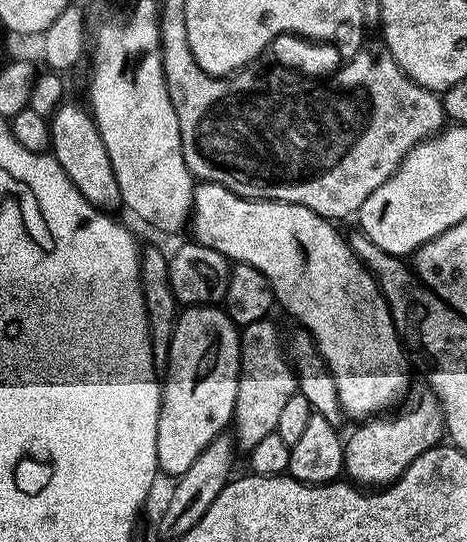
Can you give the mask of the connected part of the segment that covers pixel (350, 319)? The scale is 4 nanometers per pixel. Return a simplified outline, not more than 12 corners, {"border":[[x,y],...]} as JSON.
{"border":[[193,192],[191,230],[259,268],[346,419],[410,393],[373,273],[294,202]]}

